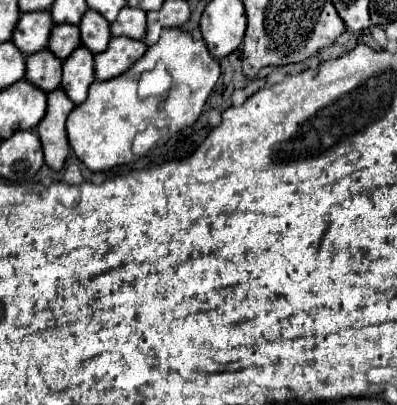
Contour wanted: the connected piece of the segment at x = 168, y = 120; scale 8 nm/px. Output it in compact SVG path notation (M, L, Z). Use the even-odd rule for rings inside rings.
M163 28L161 38L155 46L147 48L147 52L117 78L109 82L95 80L89 86L89 94L83 104L75 106L67 120L67 136L75 156L93 172L109 170L121 164L133 162L137 156L131 152L131 144L137 132L145 130L151 122L157 128L167 128L171 134L191 126L201 110L205 100L209 98L215 82L219 78L219 62L207 52L203 40L193 40L191 34L179 28ZM163 54L171 54L171 76L173 86L161 98L149 98L145 102L137 100L137 80L141 72L151 70Z

